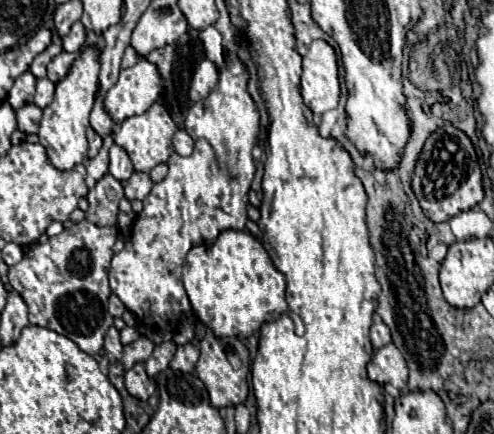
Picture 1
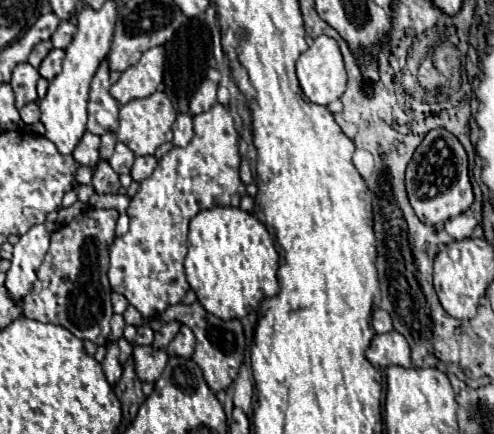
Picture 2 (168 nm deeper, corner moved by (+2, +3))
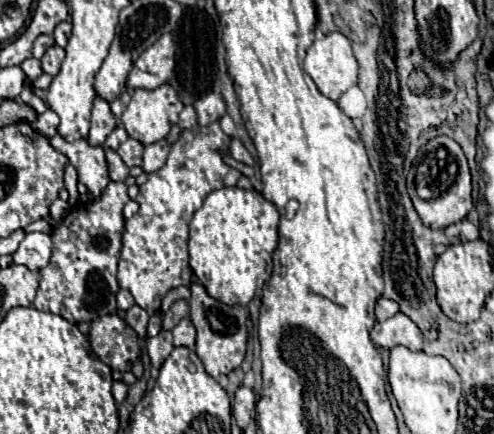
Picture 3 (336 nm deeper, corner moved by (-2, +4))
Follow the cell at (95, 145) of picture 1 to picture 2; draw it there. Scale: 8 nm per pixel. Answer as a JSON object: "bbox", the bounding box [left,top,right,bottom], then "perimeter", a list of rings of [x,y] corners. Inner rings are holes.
{"bbox":[72,131,100,165],"perimeter":[[[90,131],[84,133],[82,141],[78,143],[78,147],[74,149],[72,157],[80,163],[80,165],[96,165],[98,163],[98,147],[100,147],[100,137],[98,135],[92,135]]]}

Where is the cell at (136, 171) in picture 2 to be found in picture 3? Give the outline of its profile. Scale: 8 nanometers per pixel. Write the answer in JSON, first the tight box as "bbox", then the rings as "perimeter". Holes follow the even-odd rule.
{"bbox":[142,138,170,172],"perimeter":[[[162,138],[160,142],[154,142],[152,146],[146,146],[144,148],[144,166],[142,170],[144,172],[156,172],[164,166],[166,158],[168,158],[168,152],[170,152],[170,144],[166,138]]]}

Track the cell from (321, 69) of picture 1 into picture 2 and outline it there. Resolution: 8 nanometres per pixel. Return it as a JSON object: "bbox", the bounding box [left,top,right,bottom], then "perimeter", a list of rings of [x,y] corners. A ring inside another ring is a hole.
{"bbox":[296,35,346,105],"perimeter":[[[320,35],[300,55],[296,73],[304,95],[316,105],[328,105],[336,101],[346,89],[346,69],[332,37]]]}

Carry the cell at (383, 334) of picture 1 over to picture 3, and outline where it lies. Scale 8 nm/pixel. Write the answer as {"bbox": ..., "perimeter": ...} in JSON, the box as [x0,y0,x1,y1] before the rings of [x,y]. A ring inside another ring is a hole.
{"bbox":[376,296,398,320],"perimeter":[[[384,296],[378,298],[378,302],[376,302],[376,318],[378,320],[386,320],[386,318],[394,316],[396,312],[398,312],[398,304],[396,302],[392,302],[392,300],[384,298]]]}

